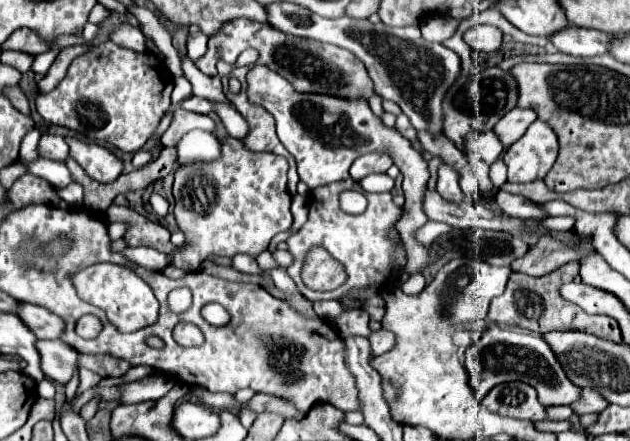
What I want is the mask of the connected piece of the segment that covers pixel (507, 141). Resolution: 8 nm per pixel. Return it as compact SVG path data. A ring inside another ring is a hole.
M511 109L505 117L501 117L501 121L493 127L493 133L499 137L499 141L503 143L503 147L511 147L525 131L527 127L535 121L535 113L531 113L529 109Z

